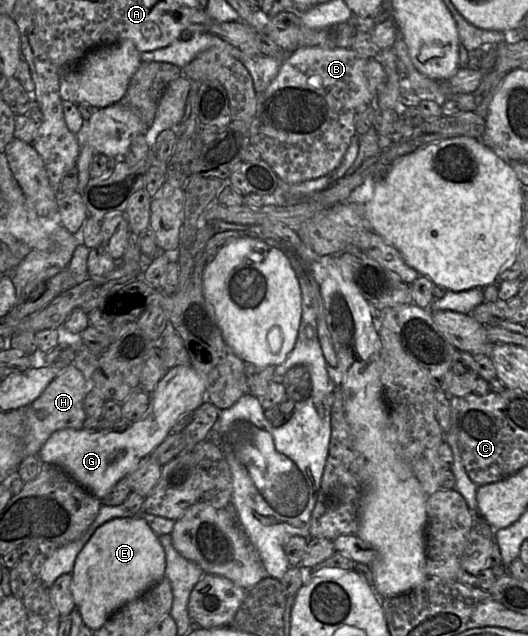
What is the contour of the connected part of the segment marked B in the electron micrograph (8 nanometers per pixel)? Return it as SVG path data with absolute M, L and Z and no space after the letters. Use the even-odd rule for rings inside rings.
M318 46L299 47L290 52L282 61L276 78L271 82L268 88L261 94L258 94L256 98L256 106L251 120L249 136L249 143L258 150L261 159L270 165L280 181L285 184L298 184L328 175L340 165L353 136L356 135L355 118L357 114L364 111L373 103L373 93L370 90L370 85L367 78L368 62L368 59L361 57L351 48L323 48Z

